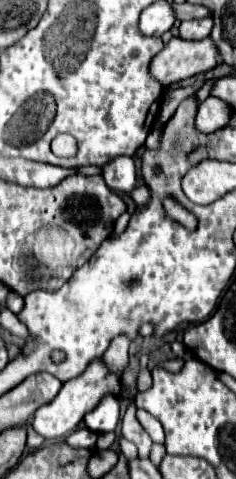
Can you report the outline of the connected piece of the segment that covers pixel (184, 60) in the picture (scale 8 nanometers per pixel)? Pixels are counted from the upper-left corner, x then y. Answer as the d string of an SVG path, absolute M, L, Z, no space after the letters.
M172 38L150 64L150 72L162 84L174 84L194 74L212 70L220 62L220 52L212 38L182 40Z

